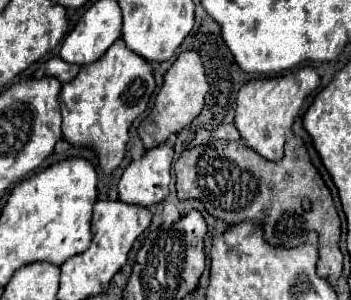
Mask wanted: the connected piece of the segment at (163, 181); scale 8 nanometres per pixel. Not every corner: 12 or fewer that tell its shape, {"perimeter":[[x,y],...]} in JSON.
{"perimeter":[[158,145],[132,161],[118,199],[152,207],[166,199],[174,149]]}

